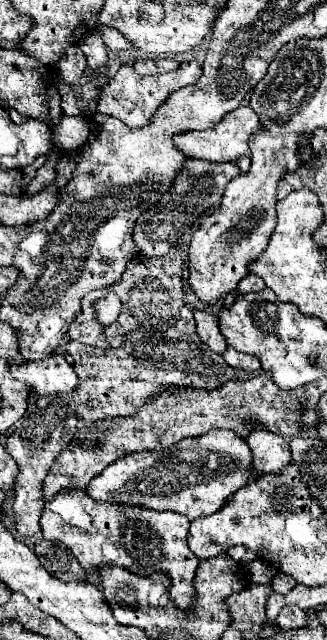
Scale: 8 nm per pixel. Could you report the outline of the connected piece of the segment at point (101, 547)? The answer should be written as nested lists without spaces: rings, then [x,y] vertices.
[[[84,490],[60,492],[56,500],[44,504],[40,530],[44,538],[64,542],[84,570],[98,572],[106,566],[128,568],[132,574],[150,576],[162,572],[170,578],[169,596],[182,609],[195,601],[194,576],[200,558],[186,544],[190,520],[176,512],[152,512],[144,508],[124,508],[112,504],[96,504]]]

